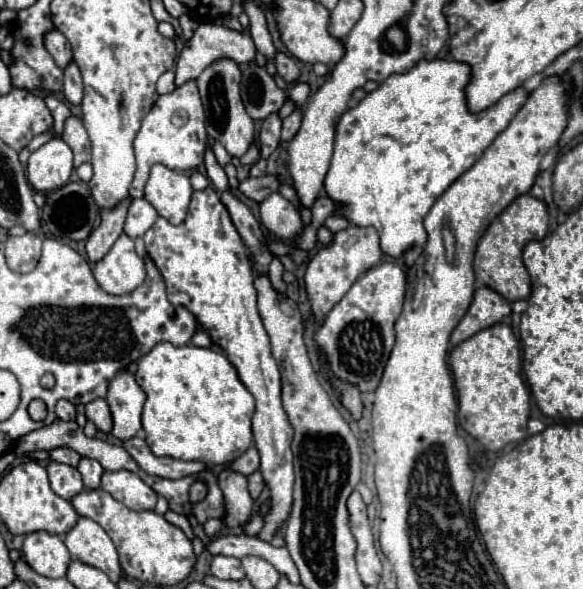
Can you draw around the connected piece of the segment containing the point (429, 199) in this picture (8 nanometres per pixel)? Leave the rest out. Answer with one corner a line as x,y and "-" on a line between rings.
423,59
409,73
387,77
357,107
347,109
337,123
335,151
325,177
325,193
337,203
345,205
343,215
353,225
375,227
381,237
383,253
391,257
401,257
409,247
425,245
427,231
423,227
423,217
429,213
431,205
459,175
473,167
473,163
509,125
509,121
529,97
529,91
525,87
517,87
501,97
497,105
481,113
471,113
465,97
465,87
469,85
469,81
471,67
467,63

